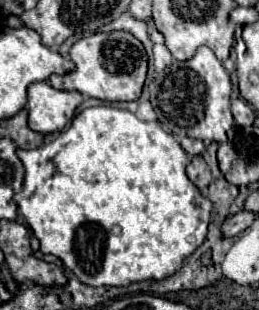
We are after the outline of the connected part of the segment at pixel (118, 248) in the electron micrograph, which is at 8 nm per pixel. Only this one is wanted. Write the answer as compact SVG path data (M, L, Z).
M148 54L148 57L147 74L149 75L146 77L140 98L132 102L104 103L100 106L86 108L78 116L74 116L70 128L62 130L56 140L52 140L48 144L42 144L38 148L32 148L32 150L22 150L22 148L16 150L18 158L22 160L22 164L26 168L24 186L22 186L20 194L16 194L16 204L18 204L18 210L22 212L22 216L26 218L28 226L34 230L34 236L40 240L40 252L42 254L54 254L56 258L60 258L68 270L72 270L84 284L90 284L90 286L128 286L128 284L140 282L140 280L162 280L168 274L174 274L182 266L182 262L206 238L206 228L208 228L208 222L210 222L212 202L208 198L204 198L200 194L200 190L188 180L188 176L186 176L186 166L190 162L188 154L182 150L182 146L170 134L166 134L162 130L162 126L157 122L157 114L150 102L148 89L149 84L156 76L156 71L152 54Z

